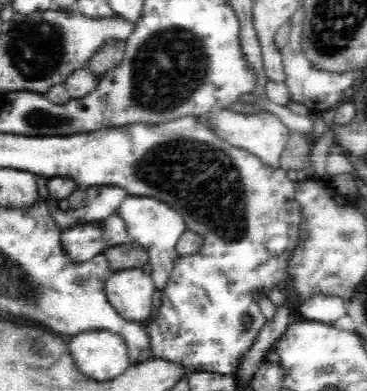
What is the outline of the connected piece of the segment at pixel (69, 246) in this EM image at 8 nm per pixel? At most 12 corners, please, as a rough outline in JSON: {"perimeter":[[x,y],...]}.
{"perimeter":[[90,224],[64,228],[65,256],[83,263],[106,249],[102,231]]}

